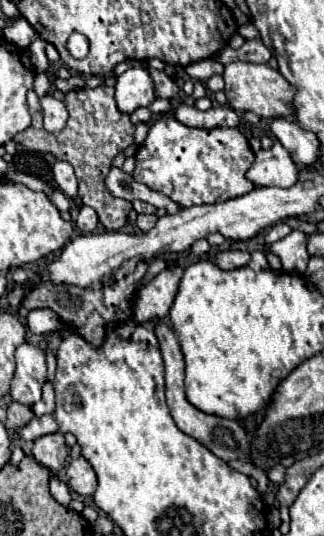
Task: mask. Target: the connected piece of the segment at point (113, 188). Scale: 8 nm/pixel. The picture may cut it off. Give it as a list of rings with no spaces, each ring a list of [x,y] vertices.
[[[111,167],[111,171],[105,177],[105,187],[109,189],[109,193],[113,197],[125,199],[125,201],[145,201],[155,205],[157,209],[165,207],[167,213],[175,213],[177,209],[181,209],[177,203],[173,203],[169,197],[165,197],[159,191],[149,189],[145,183],[139,183],[133,179],[133,175],[125,173],[119,167]]]

